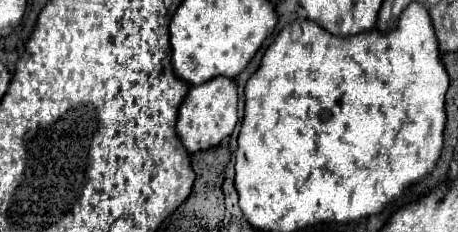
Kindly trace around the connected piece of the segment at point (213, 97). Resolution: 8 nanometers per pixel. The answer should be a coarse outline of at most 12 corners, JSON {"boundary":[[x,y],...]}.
{"boundary":[[218,76],[192,86],[178,112],[186,150],[206,150],[238,122],[238,88]]}

